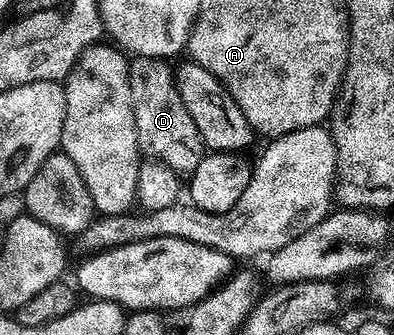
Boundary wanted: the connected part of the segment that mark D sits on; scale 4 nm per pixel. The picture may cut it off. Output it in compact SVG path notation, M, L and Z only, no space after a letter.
M134 56L129 62L129 82L135 111L137 134L147 146L150 154L156 155L166 165L176 171L192 171L201 162L207 150L205 140L195 127L195 119L183 105L183 99L177 90L175 69L168 60L159 57Z

